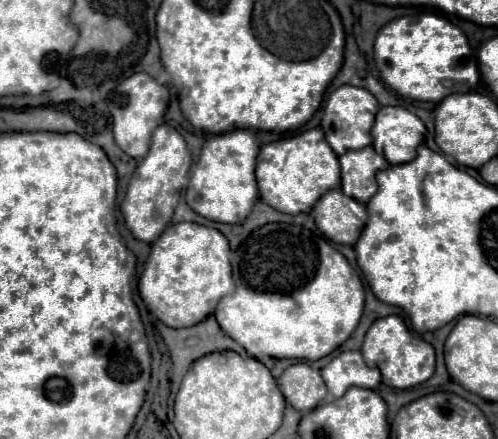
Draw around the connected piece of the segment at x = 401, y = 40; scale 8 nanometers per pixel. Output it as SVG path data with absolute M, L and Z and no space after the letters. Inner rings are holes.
M436 14L404 16L384 26L374 42L374 58L382 80L400 96L412 100L440 102L450 92L456 92L460 82L462 92L470 92L480 80L478 64L464 32Z

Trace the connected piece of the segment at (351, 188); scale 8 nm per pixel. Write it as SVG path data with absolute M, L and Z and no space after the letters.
M366 146L362 150L348 150L342 154L340 167L342 192L366 204L378 190L376 172L388 168L388 162L384 156L376 154L372 146Z

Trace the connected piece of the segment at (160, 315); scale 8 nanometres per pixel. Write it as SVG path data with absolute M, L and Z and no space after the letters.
M194 222L170 224L152 244L144 272L138 282L140 296L148 310L170 328L188 328L210 316L218 300L234 292L230 246L226 236Z

